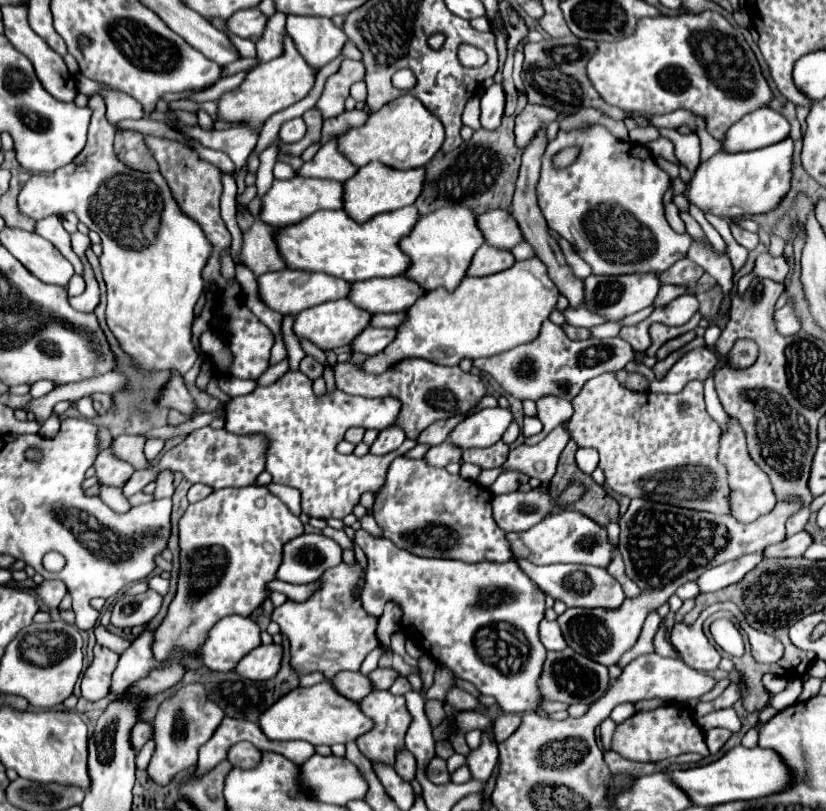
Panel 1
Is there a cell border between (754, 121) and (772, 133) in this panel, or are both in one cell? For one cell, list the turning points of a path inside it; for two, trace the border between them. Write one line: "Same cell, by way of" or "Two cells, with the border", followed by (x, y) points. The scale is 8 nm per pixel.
Same cell, by way of (761, 132)

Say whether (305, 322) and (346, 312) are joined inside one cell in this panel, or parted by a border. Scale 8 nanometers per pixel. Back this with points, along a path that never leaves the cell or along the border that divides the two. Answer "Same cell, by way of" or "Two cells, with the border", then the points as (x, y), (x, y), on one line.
Same cell, by way of (326, 317)

